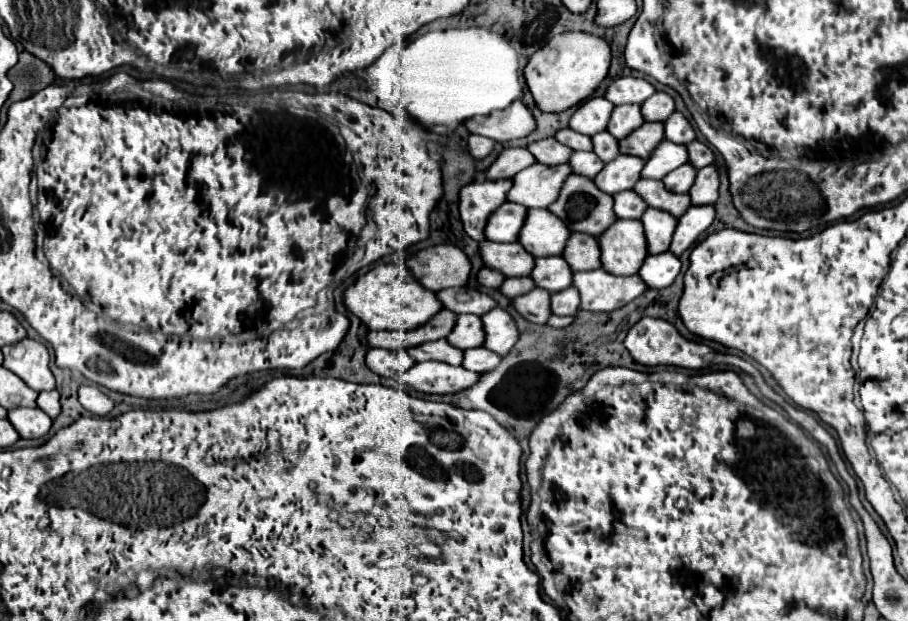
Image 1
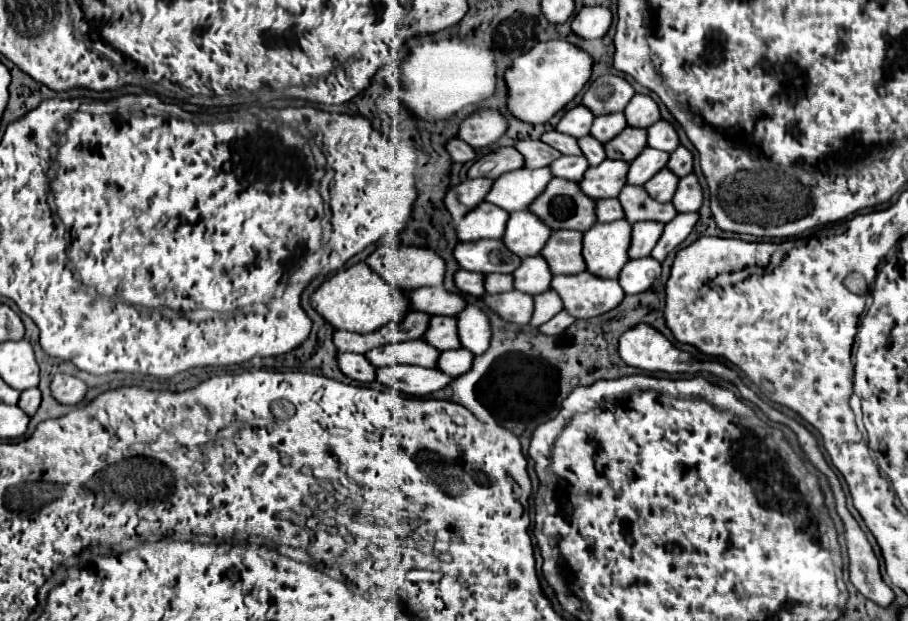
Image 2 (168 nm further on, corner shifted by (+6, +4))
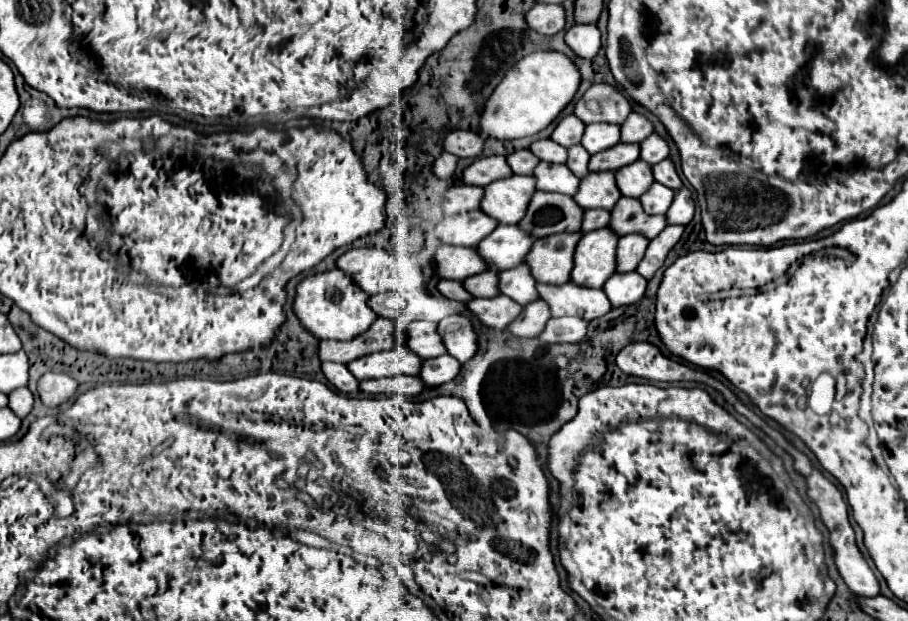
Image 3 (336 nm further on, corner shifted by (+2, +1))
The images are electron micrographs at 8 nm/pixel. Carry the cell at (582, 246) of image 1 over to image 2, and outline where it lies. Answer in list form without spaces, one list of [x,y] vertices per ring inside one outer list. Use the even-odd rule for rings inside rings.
[[[557,230],[549,236],[541,256],[549,264],[551,274],[579,274],[585,270],[581,256],[583,234],[577,230]]]

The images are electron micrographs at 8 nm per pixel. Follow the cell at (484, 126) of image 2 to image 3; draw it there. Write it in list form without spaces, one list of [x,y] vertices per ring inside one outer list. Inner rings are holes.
[[[451,131],[445,137],[445,151],[457,157],[479,157],[483,153],[485,139],[477,131]]]

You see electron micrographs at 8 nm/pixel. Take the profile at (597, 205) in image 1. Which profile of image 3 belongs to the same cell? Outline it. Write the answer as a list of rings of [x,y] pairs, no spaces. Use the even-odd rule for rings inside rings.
[[[535,191],[519,225],[521,229],[533,233],[533,237],[549,237],[563,231],[573,233],[581,231],[583,209],[569,195]]]

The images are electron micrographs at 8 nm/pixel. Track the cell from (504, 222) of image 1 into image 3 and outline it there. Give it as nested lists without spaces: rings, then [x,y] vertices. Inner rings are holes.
[[[469,211],[455,217],[449,217],[439,227],[439,237],[447,245],[465,245],[465,247],[477,247],[499,223],[485,215],[483,211]]]

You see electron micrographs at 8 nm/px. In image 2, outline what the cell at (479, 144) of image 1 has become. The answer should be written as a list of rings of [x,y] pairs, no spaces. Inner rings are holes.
[[[459,138],[449,140],[447,152],[451,154],[451,162],[461,162],[461,164],[465,164],[465,162],[469,162],[469,160],[473,160],[477,156],[477,152]]]

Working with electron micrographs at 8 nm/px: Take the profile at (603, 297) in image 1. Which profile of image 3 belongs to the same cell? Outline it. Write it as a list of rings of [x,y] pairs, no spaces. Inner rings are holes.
[[[573,281],[563,285],[539,283],[537,291],[539,291],[539,297],[549,303],[553,317],[573,315],[585,321],[593,321],[613,309],[603,289],[581,287],[581,285],[575,285]]]

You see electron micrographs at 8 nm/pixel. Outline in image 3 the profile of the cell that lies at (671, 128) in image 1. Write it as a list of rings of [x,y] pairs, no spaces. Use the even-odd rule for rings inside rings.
[[[653,133],[641,143],[641,159],[649,161],[651,165],[655,165],[657,161],[663,161],[667,157],[669,157],[669,143],[661,135]]]

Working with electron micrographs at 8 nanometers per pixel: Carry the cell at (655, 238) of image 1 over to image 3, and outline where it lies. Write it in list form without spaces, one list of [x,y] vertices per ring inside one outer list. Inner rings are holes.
[[[641,233],[621,237],[617,247],[617,271],[623,273],[623,271],[637,269],[641,257],[645,255],[647,245],[649,245],[649,239]]]

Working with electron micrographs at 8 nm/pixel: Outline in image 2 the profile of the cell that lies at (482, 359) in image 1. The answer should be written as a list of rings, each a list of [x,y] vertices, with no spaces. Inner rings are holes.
[[[459,348],[459,350],[447,350],[441,352],[441,358],[437,358],[437,370],[457,378],[461,374],[465,374],[473,364],[473,354],[469,354],[469,350]]]

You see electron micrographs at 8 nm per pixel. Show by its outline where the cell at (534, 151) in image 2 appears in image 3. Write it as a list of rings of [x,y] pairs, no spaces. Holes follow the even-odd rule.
[[[519,149],[515,153],[511,153],[507,157],[509,167],[513,169],[513,173],[517,175],[533,175],[533,169],[539,163],[539,157],[533,157],[533,153],[529,153],[529,149]]]

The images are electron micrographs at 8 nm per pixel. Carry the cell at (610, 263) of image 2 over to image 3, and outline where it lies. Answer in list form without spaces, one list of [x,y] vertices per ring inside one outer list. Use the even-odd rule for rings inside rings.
[[[609,227],[585,233],[575,251],[575,269],[571,273],[573,283],[603,287],[617,271],[617,243],[619,235]]]

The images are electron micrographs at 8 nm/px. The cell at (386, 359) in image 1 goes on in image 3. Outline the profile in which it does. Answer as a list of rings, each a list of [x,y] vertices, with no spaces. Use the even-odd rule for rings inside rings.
[[[325,361],[323,373],[337,389],[341,389],[345,393],[357,393],[359,391],[359,379],[353,377],[353,373],[347,369],[347,365],[335,363],[335,361]]]

